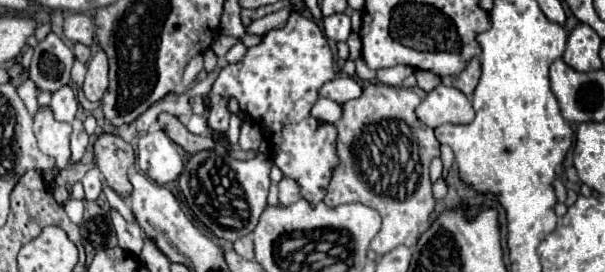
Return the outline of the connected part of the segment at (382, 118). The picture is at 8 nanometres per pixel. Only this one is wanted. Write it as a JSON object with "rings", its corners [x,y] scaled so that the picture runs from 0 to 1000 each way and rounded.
{"rings":[[[630,301],[607,309],[597,360],[564,382],[567,426],[550,456],[557,471],[560,603],[550,625],[537,750],[560,757],[597,743],[620,765],[630,787],[633,824],[613,890],[613,919],[626,941],[660,897],[683,904],[696,860],[696,831],[709,816],[719,765],[709,596],[726,574],[726,522],[716,478],[689,434],[686,397],[693,375],[696,360],[676,324]]]}

